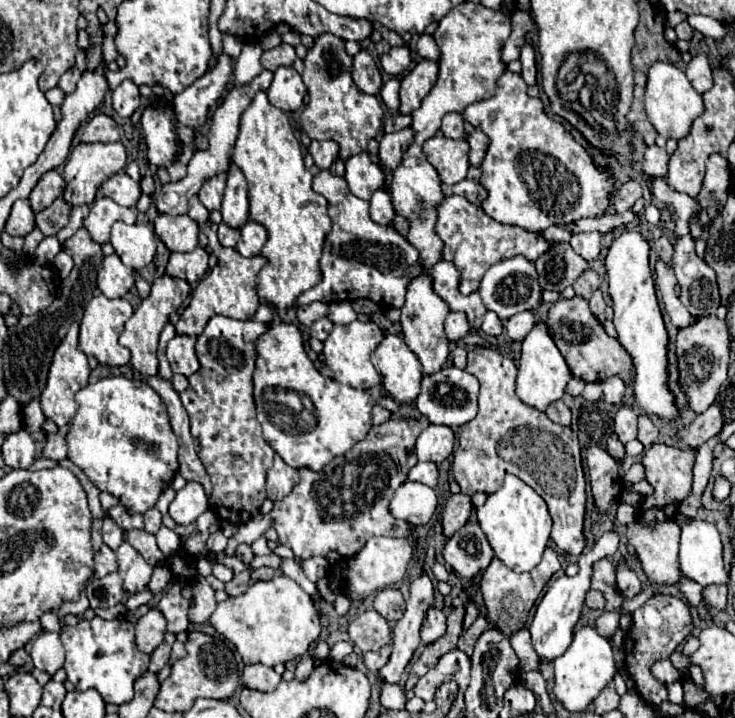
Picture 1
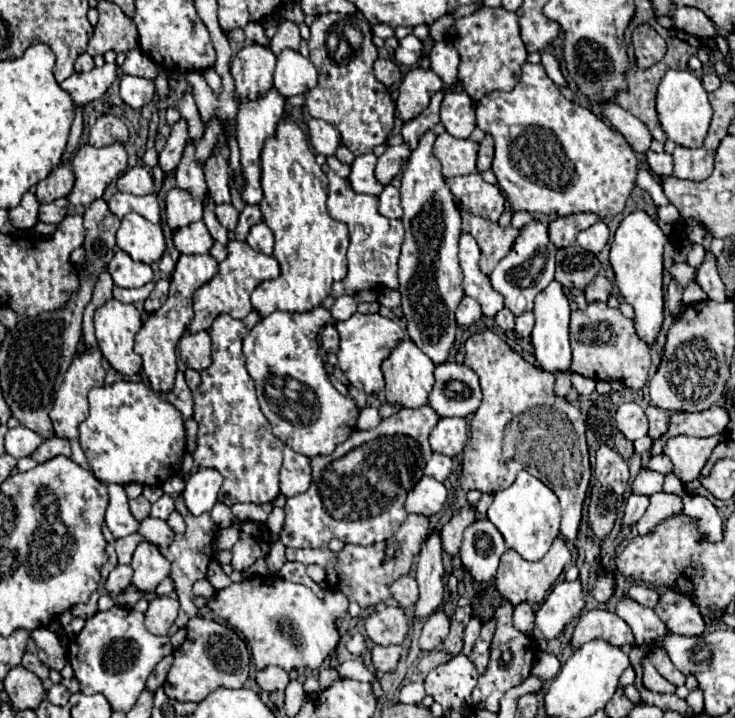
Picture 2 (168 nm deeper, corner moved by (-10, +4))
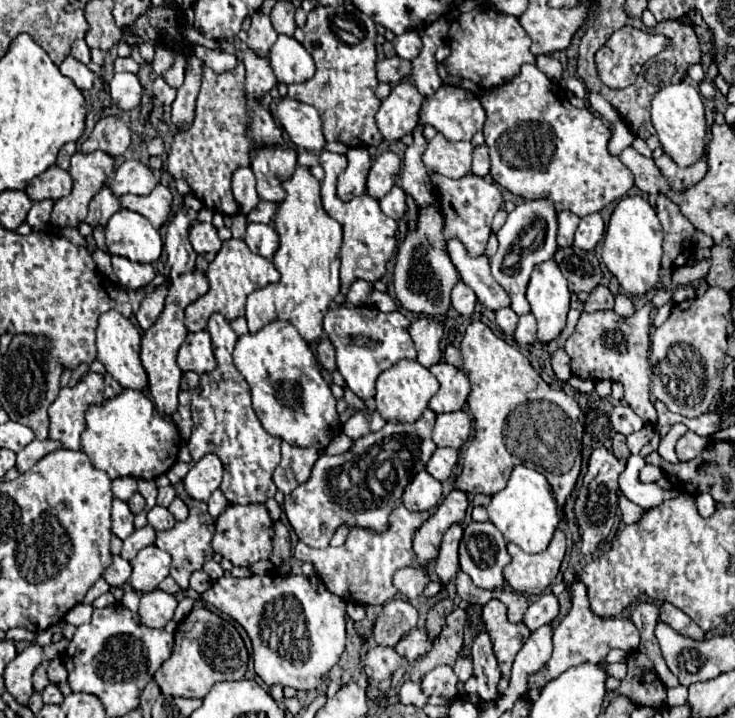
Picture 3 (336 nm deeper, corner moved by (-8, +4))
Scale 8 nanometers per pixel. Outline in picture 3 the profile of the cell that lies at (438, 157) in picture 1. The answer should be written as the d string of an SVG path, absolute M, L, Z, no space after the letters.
M436 133L430 141L428 147L422 155L424 165L450 179L460 179L470 173L470 163L472 163L472 143L470 141L458 141L452 143L444 135Z

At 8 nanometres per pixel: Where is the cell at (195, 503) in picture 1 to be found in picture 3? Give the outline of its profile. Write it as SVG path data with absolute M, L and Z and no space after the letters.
M214 453L204 455L200 461L192 463L188 475L184 477L184 487L190 497L198 501L208 501L210 495L220 487L222 463Z

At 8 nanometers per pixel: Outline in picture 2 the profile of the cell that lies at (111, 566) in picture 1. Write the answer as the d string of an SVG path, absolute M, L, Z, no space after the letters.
M134 533L130 537L124 537L124 539L116 539L114 541L114 549L116 549L116 555L118 555L118 563L130 565L132 553L134 553L134 549L136 549L136 545L140 541L142 541L142 537L138 533Z

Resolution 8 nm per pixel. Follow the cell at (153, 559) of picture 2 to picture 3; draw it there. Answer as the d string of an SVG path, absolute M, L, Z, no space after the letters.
M156 545L144 547L132 561L132 575L128 579L128 583L132 585L134 591L154 591L166 577L170 571L170 555L162 549L158 549Z

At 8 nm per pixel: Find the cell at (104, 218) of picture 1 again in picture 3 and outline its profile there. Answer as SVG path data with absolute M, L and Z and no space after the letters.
M156 185L154 191L150 195L144 195L144 197L124 195L120 199L120 205L124 209L130 209L130 211L144 215L152 223L154 229L160 229L168 221L168 215L172 211L172 193L164 185Z

